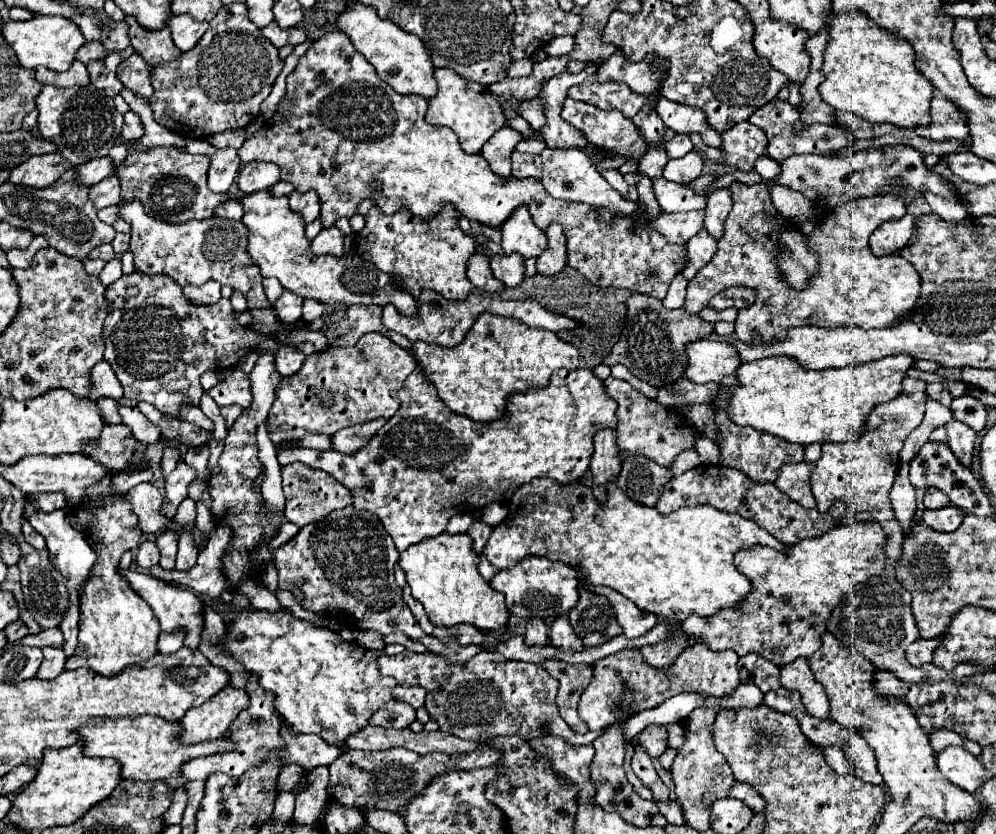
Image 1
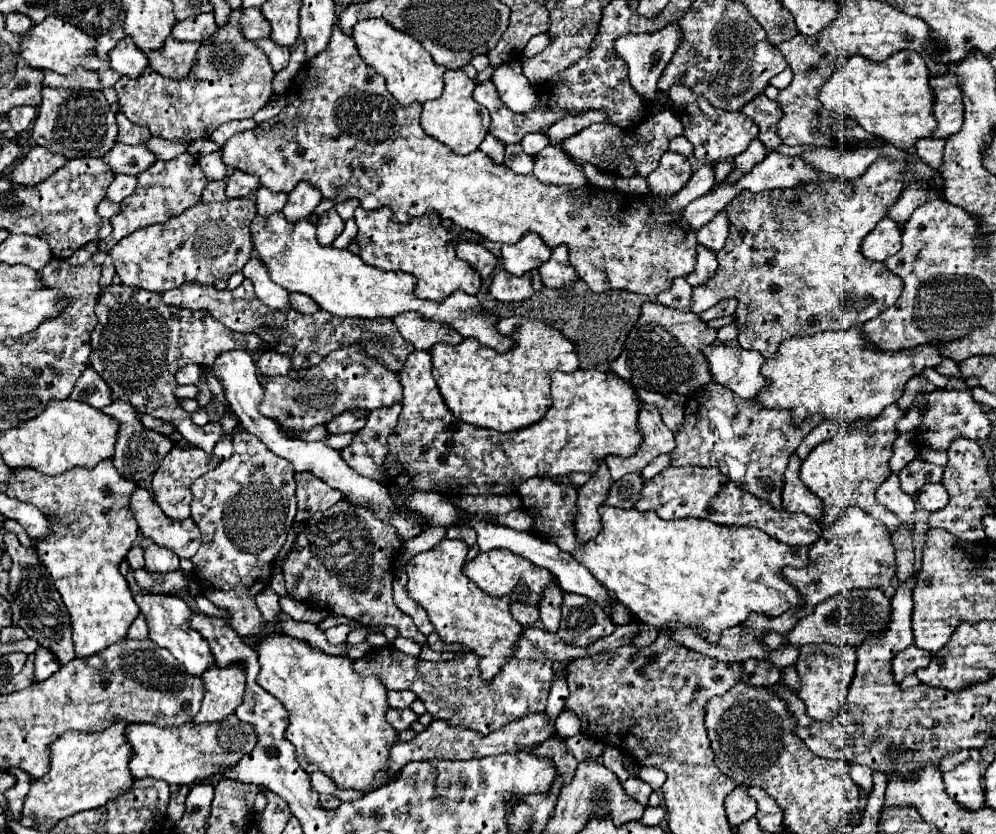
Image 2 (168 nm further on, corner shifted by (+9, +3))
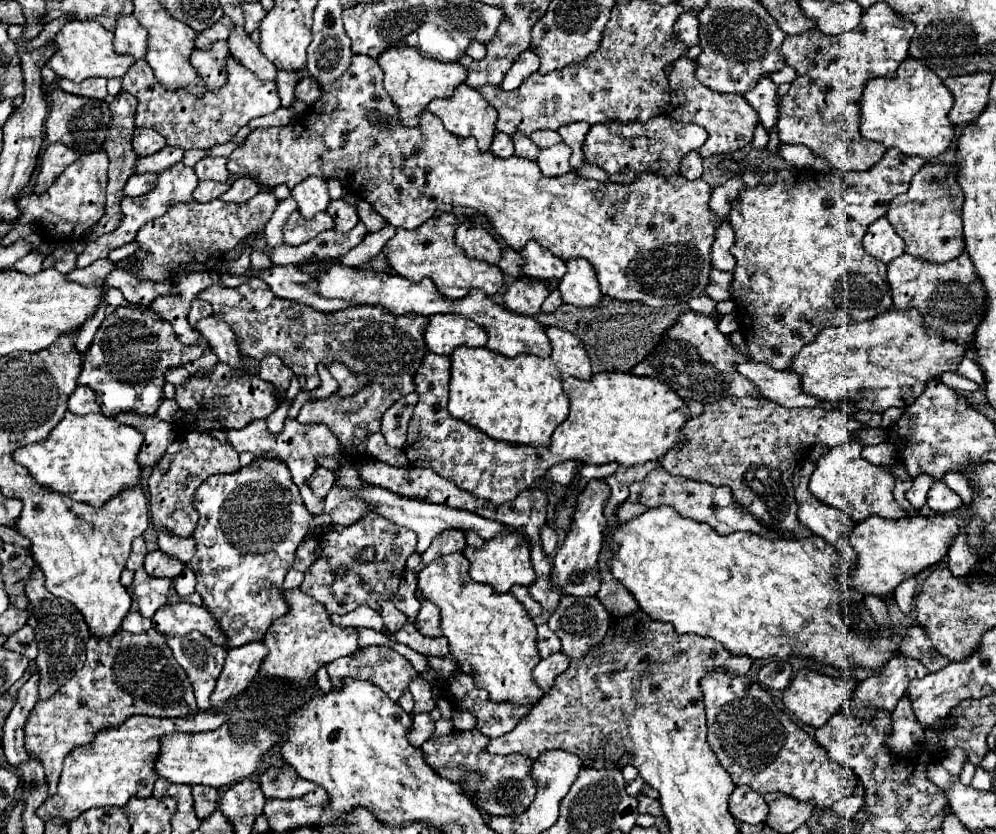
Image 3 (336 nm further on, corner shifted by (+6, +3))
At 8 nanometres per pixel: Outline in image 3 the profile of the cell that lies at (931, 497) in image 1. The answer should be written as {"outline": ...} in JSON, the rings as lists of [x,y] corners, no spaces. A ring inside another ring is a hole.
{"outline":[[[937,480],[927,496],[927,506],[935,512],[935,514],[951,514],[957,508],[963,506],[963,500],[959,498],[959,494],[955,494],[945,482]]]}

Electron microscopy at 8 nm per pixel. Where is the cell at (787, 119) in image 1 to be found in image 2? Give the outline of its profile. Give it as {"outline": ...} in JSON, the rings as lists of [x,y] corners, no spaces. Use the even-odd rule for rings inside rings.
{"outline":[[[760,94],[760,96],[756,96],[756,100],[744,104],[742,112],[758,124],[758,128],[760,128],[758,138],[762,140],[762,144],[768,150],[774,150],[782,144],[780,136],[776,134],[776,124],[782,118],[782,110],[780,110],[778,102],[770,100],[766,94]]]}

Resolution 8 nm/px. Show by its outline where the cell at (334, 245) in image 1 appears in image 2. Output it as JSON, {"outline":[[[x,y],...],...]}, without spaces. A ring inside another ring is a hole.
{"outline":[[[330,208],[328,212],[324,212],[316,224],[316,234],[318,234],[318,242],[322,246],[330,246],[334,242],[334,238],[338,238],[344,230],[344,220],[338,216],[338,212],[334,208]]]}

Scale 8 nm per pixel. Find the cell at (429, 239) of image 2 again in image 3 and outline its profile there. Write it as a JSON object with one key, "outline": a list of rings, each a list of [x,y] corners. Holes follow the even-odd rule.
{"outline":[[[443,212],[439,218],[429,218],[425,224],[413,230],[397,228],[395,236],[387,240],[383,246],[383,256],[389,264],[389,268],[395,274],[401,274],[413,282],[419,282],[423,278],[431,278],[437,290],[445,298],[463,298],[471,288],[479,288],[487,294],[499,292],[503,286],[503,274],[497,266],[491,266],[487,262],[477,262],[471,260],[463,254],[463,250],[455,244],[455,230],[457,230],[457,220],[453,214]]]}

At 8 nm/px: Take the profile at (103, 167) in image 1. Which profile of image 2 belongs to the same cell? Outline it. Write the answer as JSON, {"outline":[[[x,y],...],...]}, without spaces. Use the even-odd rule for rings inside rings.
{"outline":[[[120,142],[104,156],[104,162],[112,168],[114,174],[132,174],[132,176],[138,176],[140,172],[144,172],[156,160],[158,160],[156,154],[150,152],[144,144],[126,146]]]}

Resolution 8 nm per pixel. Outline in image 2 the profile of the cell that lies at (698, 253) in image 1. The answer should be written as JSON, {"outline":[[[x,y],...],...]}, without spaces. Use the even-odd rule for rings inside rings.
{"outline":[[[698,246],[698,262],[696,262],[696,272],[692,272],[686,280],[694,286],[694,284],[706,284],[708,278],[712,278],[716,274],[716,268],[718,268],[718,260],[716,260],[716,254],[710,252],[708,248],[704,246]]]}

